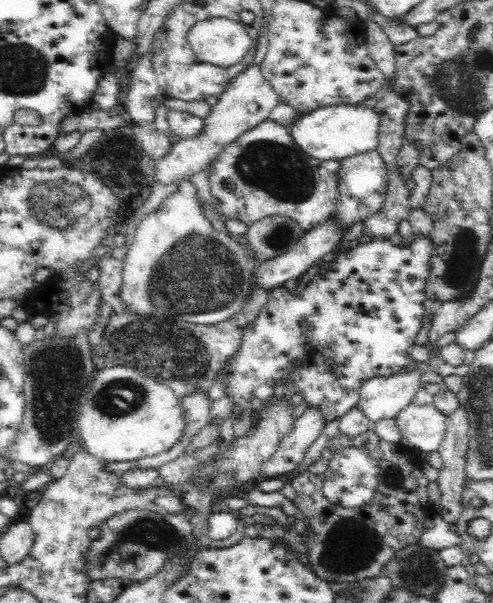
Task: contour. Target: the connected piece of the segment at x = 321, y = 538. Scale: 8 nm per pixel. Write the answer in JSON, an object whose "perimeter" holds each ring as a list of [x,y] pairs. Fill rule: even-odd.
{"perimeter":[[[373,428],[357,436],[338,432],[313,464],[291,480],[290,485],[296,493],[295,507],[311,523],[311,533],[304,536],[304,541],[294,530],[283,530],[279,525],[269,528],[257,523],[246,526],[245,536],[254,539],[283,538],[295,550],[309,556],[312,571],[326,583],[357,583],[380,576],[398,550],[417,543],[425,530],[425,522],[436,513],[429,503],[430,482],[424,476],[424,464],[416,455],[418,453],[402,442],[381,440]],[[342,447],[363,449],[379,462],[381,476],[378,477],[377,493],[369,504],[361,508],[333,507],[322,494],[326,469]]]}

